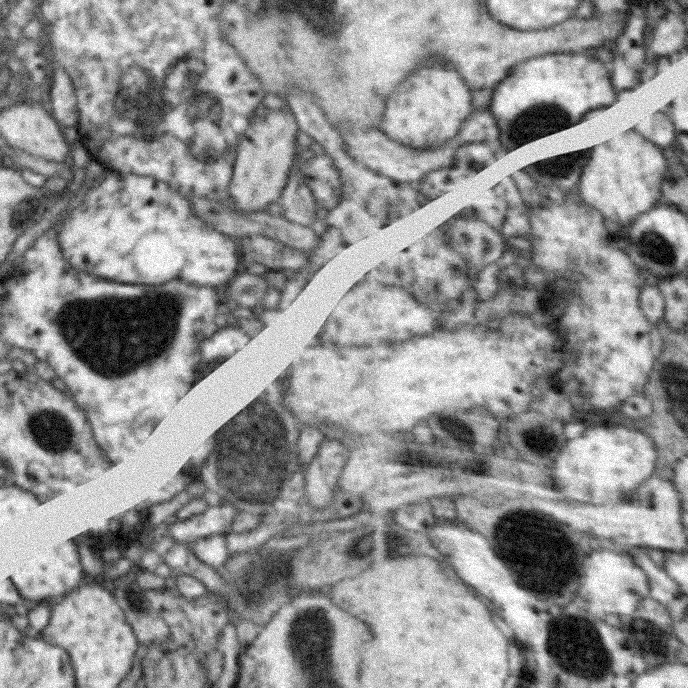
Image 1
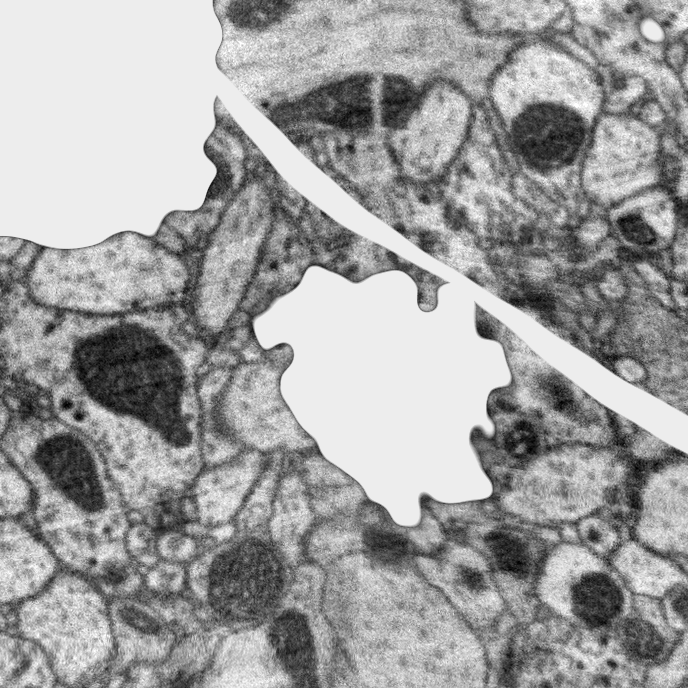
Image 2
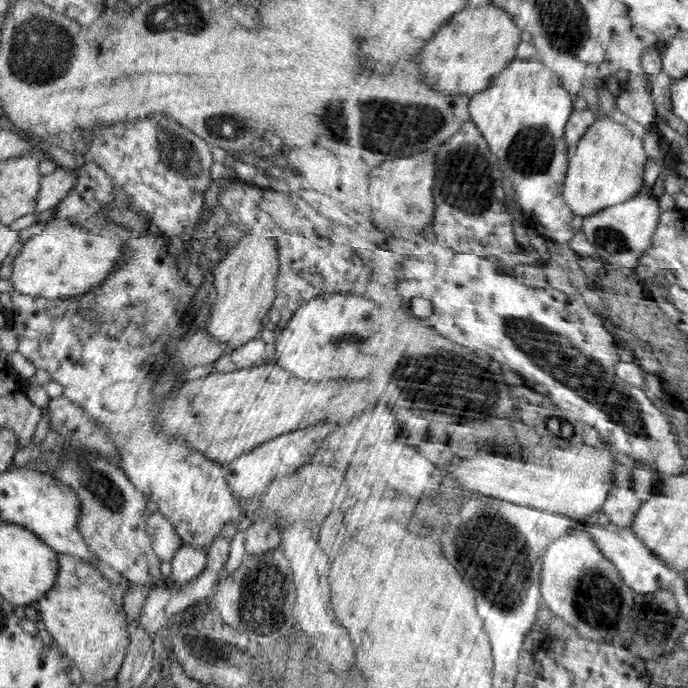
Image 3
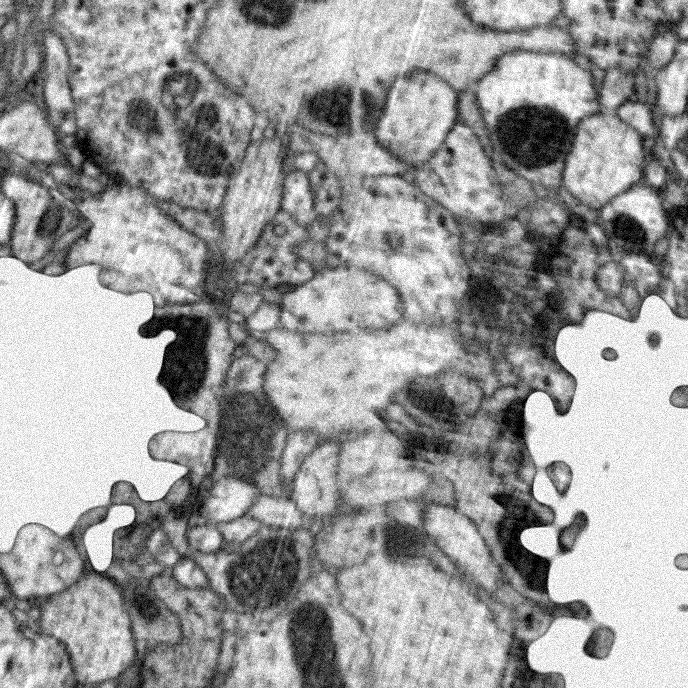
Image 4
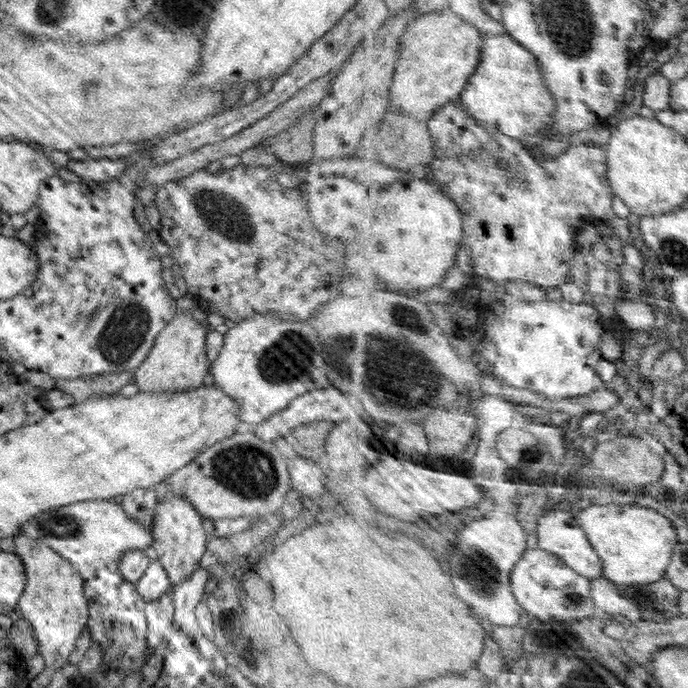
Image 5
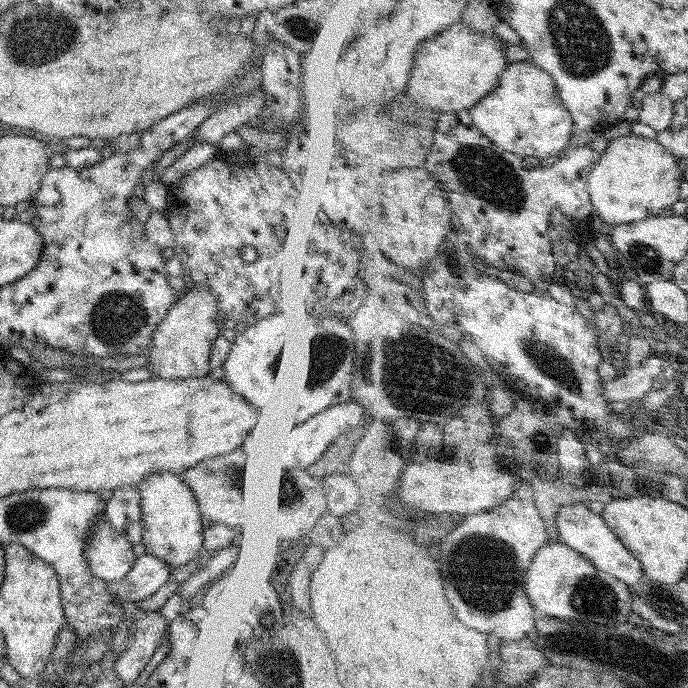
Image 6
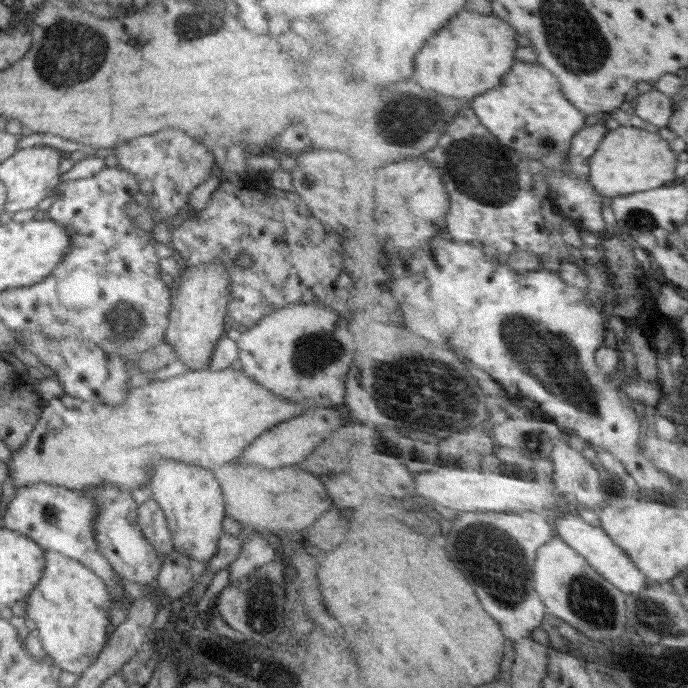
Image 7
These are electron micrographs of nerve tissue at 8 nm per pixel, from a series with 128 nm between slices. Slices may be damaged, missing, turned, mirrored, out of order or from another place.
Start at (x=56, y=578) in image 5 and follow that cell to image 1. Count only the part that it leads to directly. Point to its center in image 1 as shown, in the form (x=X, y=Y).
(x=91, y=626)

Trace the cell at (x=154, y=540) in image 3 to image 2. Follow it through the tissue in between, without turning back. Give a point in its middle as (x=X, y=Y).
(x=141, y=545)

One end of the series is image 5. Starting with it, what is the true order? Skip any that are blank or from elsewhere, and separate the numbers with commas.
5, 6, 7, 3, 2, 4, 1

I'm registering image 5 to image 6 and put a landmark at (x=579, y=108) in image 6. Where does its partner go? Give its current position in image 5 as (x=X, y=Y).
(x=575, y=90)

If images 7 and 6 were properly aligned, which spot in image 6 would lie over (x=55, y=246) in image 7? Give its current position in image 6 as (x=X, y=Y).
(x=52, y=245)

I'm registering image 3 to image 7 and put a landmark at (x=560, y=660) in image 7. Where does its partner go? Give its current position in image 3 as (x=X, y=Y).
(x=557, y=662)

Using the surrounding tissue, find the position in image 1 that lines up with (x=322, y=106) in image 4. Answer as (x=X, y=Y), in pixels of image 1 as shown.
(x=323, y=106)

